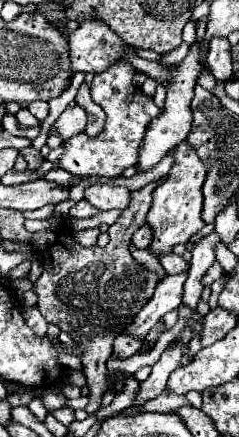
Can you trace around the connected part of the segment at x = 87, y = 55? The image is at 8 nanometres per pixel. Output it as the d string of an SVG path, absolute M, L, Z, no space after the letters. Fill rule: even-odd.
M80 16L78 22L80 22L80 28L76 32L72 32L70 40L68 40L72 74L76 74L76 72L98 74L98 72L104 72L108 66L112 66L114 60L128 60L138 72L146 72L150 78L156 78L160 84L166 84L166 80L170 78L170 72L166 68L162 68L158 62L142 60L134 52L130 52L126 48L126 44L116 36L116 32L112 32L104 22L100 22L96 18L90 18L90 16Z

